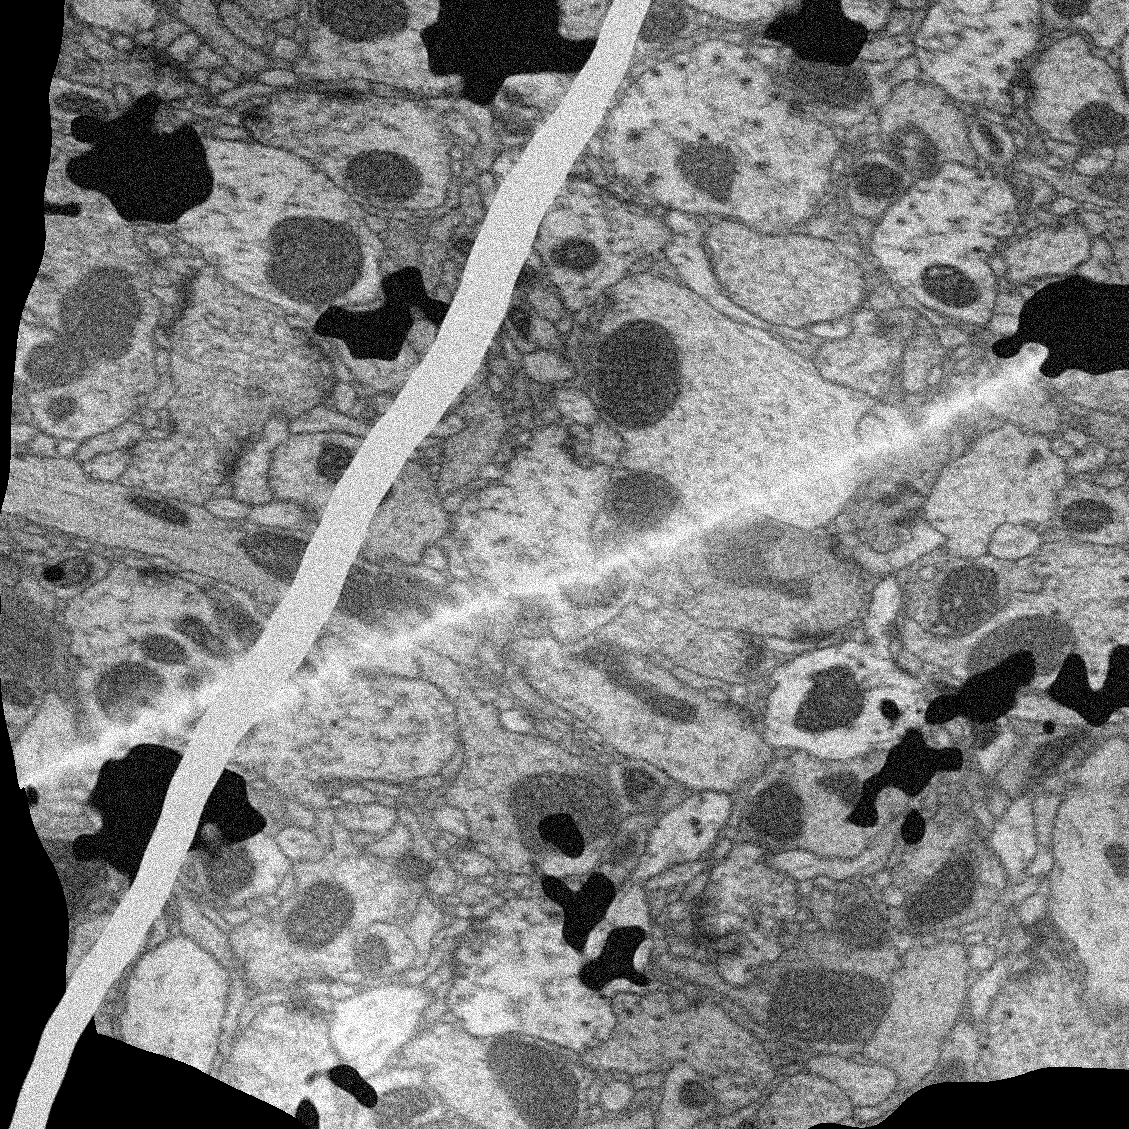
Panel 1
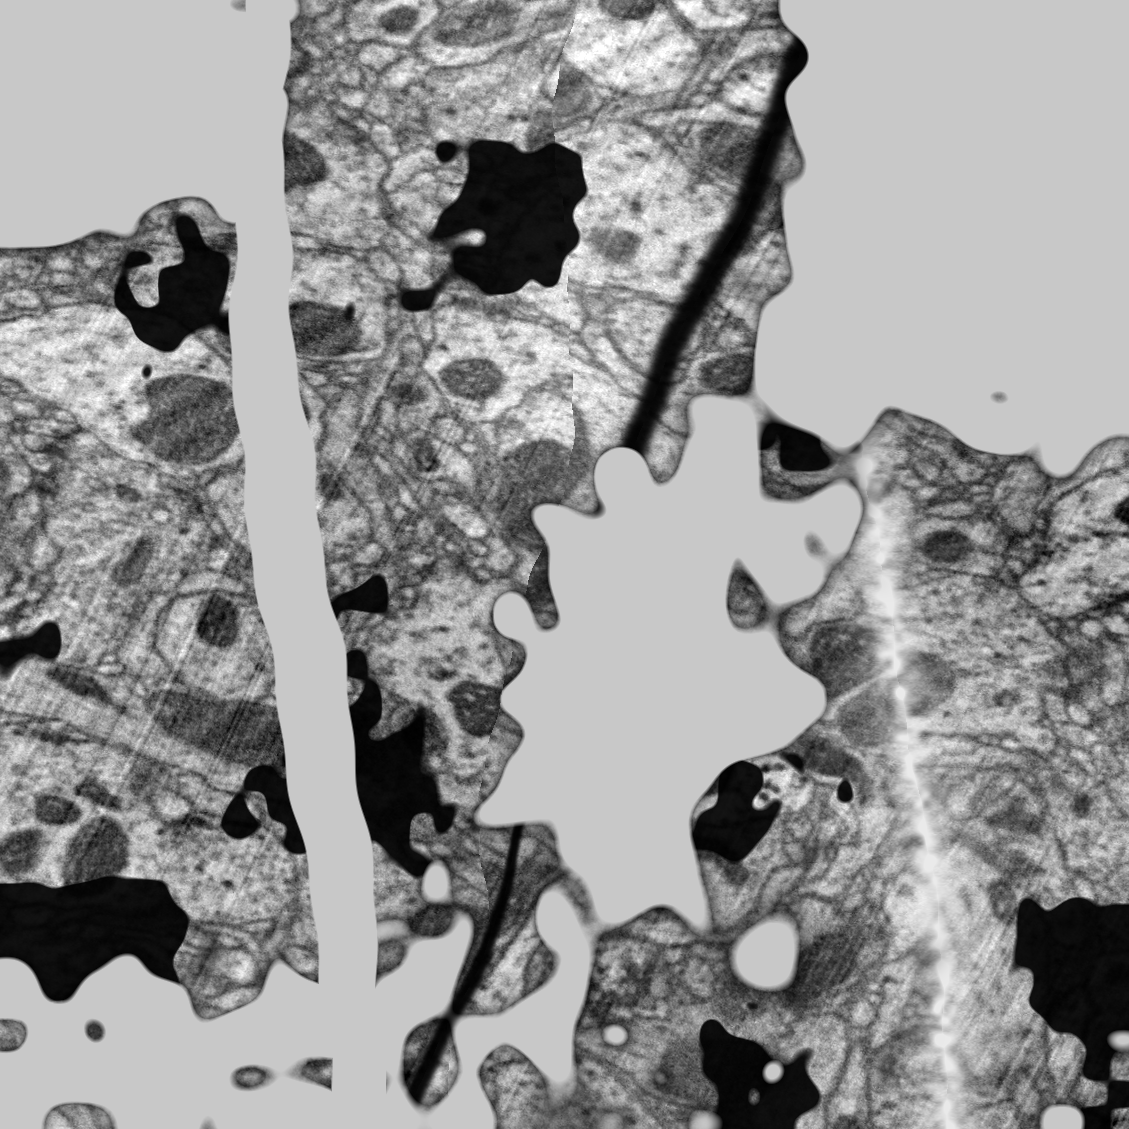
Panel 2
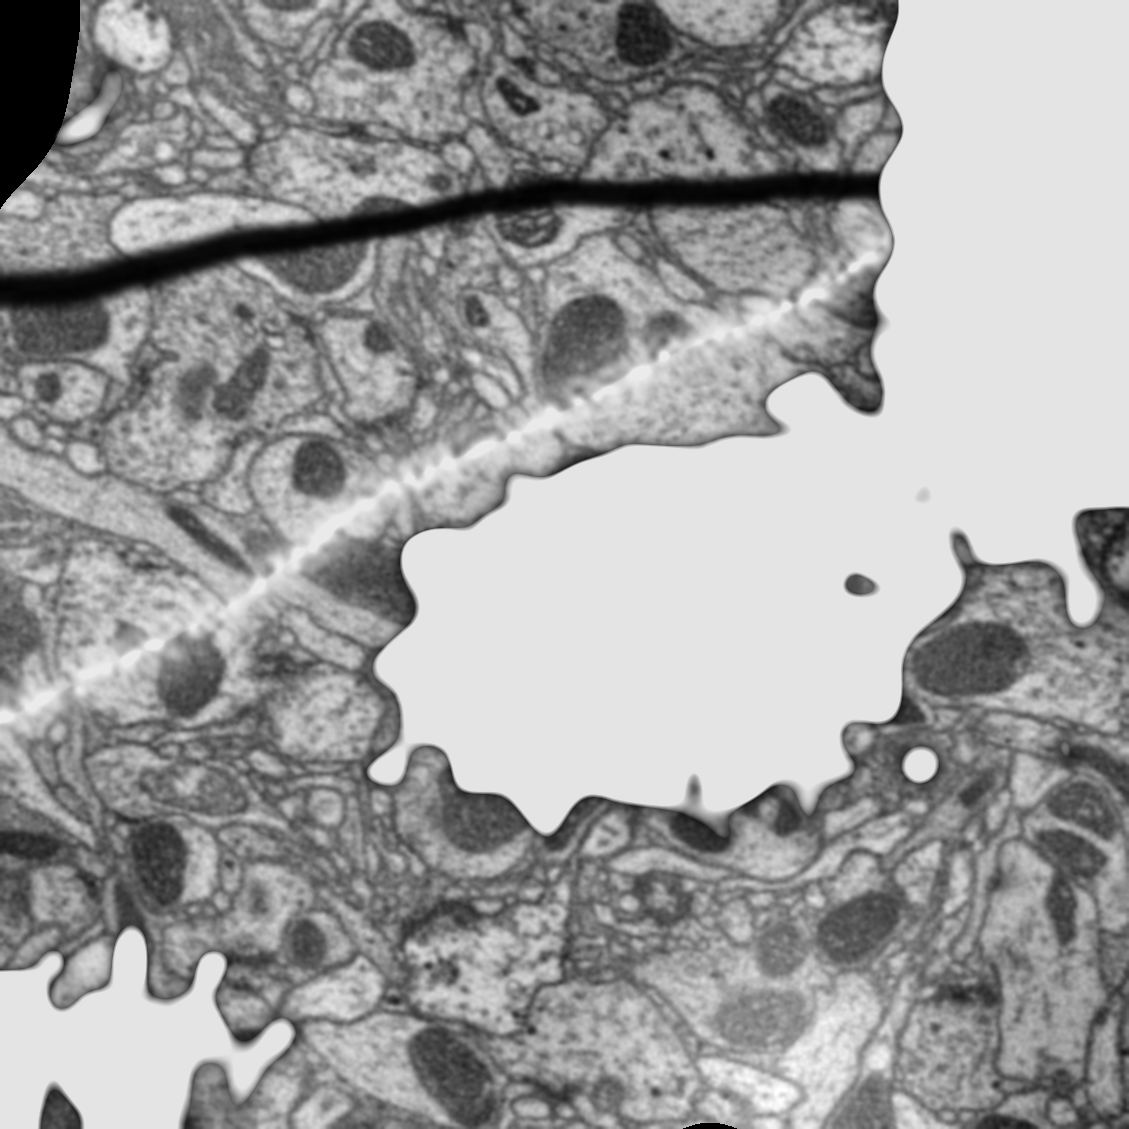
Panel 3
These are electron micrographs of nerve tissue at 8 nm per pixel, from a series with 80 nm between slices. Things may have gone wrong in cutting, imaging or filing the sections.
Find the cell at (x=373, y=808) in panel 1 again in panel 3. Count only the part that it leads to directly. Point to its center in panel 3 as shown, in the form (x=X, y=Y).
(x=325, y=807)

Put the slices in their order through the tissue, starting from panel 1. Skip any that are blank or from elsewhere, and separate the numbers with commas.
1, 2, 3

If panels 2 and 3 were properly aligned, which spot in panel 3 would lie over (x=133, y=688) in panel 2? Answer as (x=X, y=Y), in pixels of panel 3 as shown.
(x=222, y=521)

